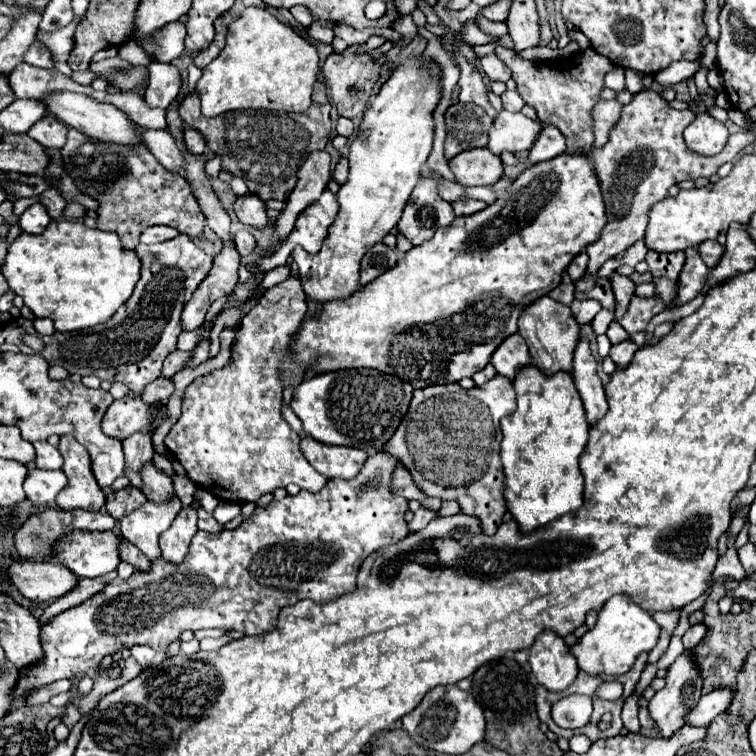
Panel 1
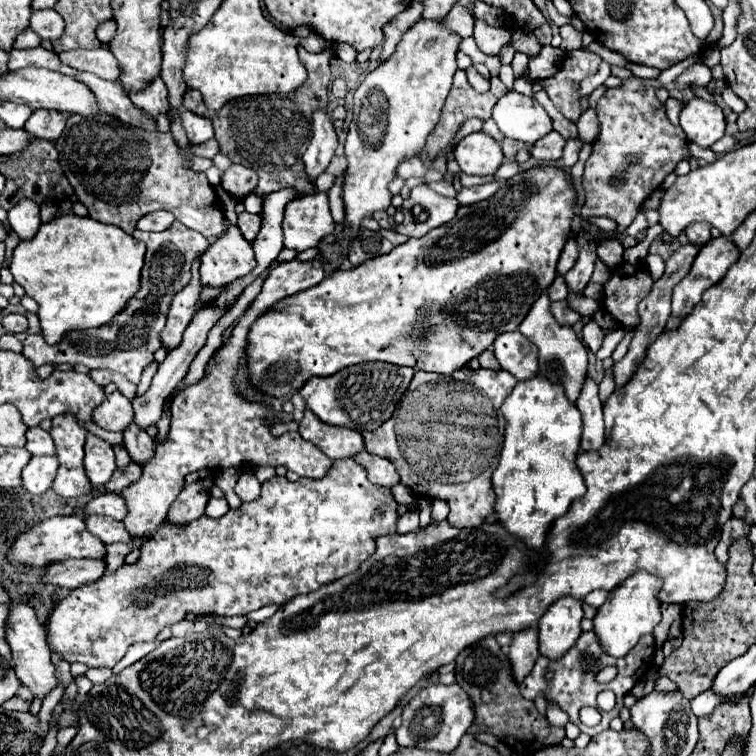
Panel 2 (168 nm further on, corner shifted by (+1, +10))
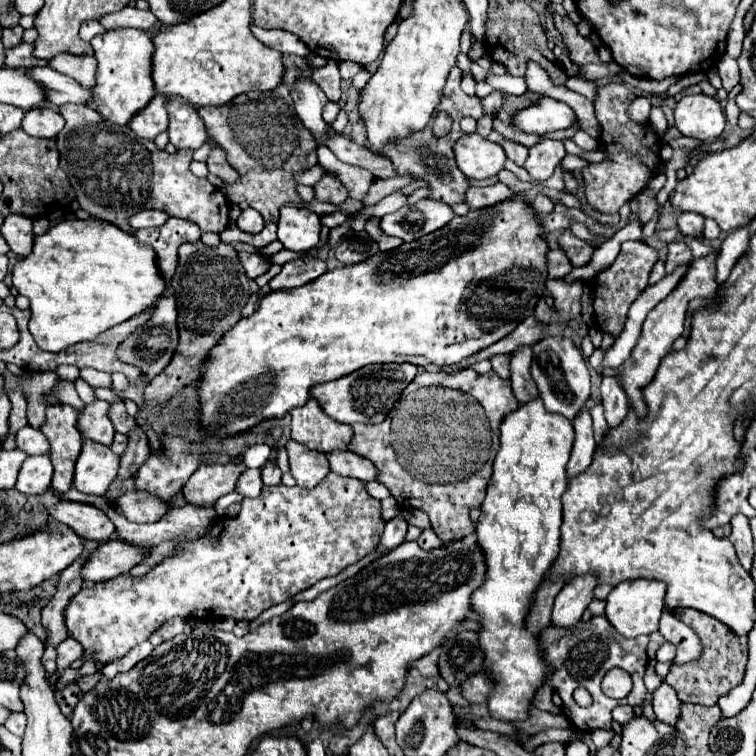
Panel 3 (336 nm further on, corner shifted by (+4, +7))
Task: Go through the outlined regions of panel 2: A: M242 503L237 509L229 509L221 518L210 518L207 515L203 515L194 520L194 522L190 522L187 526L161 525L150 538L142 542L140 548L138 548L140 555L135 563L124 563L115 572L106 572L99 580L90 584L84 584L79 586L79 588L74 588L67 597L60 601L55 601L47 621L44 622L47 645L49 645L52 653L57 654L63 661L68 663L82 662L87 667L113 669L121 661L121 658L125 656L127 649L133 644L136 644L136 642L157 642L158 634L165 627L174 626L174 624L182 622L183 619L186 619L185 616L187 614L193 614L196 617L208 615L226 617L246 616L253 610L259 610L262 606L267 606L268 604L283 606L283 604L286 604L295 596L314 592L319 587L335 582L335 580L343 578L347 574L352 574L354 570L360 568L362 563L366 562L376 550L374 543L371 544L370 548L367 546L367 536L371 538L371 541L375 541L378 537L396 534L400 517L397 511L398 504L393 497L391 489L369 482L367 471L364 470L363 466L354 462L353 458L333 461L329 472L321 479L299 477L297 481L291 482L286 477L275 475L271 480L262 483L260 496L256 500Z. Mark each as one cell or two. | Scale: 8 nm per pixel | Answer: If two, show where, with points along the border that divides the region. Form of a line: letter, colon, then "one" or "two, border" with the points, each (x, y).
A: one

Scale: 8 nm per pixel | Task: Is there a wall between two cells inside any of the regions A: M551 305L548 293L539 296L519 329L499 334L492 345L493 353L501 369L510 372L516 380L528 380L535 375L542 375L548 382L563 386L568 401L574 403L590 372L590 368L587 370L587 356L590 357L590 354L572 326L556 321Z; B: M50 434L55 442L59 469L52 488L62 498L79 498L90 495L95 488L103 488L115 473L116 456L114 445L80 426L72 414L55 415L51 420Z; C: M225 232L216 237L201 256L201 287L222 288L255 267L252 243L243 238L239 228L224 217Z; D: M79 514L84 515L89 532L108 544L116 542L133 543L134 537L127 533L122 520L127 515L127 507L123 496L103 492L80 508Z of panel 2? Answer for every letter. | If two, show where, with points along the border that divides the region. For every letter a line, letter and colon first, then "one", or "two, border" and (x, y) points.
A: two, border (517, 329), (537, 350), (538, 374)
B: two, border (87, 432), (83, 446), (83, 464), (89, 481), (95, 487)
C: one
D: two, border (84, 515), (101, 514), (121, 521)

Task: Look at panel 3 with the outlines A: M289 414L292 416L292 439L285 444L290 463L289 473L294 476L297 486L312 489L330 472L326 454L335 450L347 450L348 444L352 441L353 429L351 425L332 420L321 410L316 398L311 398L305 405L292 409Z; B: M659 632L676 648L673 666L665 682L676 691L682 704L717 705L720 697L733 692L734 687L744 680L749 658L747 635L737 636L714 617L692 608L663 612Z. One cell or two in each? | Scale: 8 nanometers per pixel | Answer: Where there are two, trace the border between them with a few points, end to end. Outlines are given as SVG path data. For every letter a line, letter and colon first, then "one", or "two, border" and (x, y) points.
A: two, border (291, 439), (308, 447), (325, 454)
B: two, border (672, 611), (695, 632), (702, 645), (698, 660), (673, 664)

